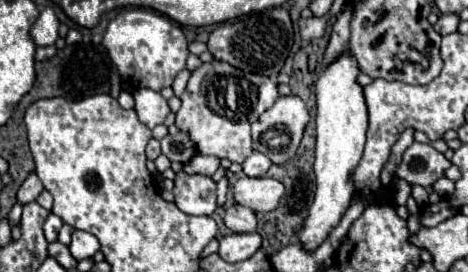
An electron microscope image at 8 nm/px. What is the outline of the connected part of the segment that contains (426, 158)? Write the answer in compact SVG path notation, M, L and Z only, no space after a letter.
M415 141L403 153L403 161L397 167L397 177L409 181L411 185L431 189L433 183L441 179L449 167L451 161L441 151L437 151L433 145L423 145Z

